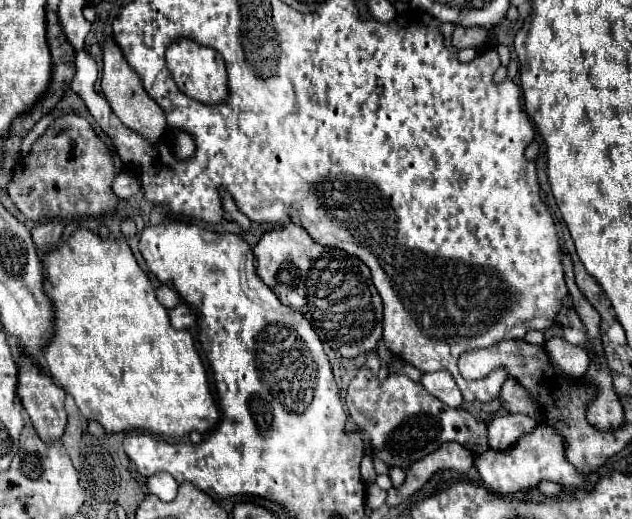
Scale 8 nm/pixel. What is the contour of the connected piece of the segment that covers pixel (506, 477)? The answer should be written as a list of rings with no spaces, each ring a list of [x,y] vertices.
[[[538,425],[530,433],[524,433],[512,447],[496,451],[486,449],[484,453],[474,455],[474,467],[478,469],[484,485],[500,495],[518,493],[524,489],[536,487],[540,481],[554,481],[562,487],[580,487],[586,483],[586,475],[580,473],[568,459],[566,459],[566,445],[564,437],[552,429],[550,425]]]

